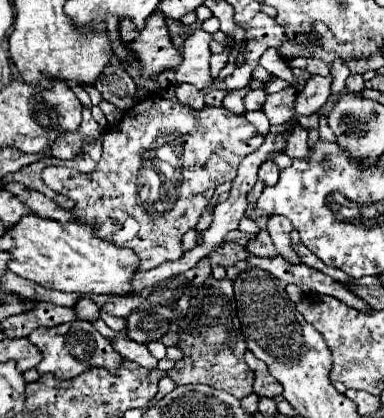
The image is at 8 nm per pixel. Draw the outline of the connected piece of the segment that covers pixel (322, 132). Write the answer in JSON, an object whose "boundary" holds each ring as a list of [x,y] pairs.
{"boundary":[[[321,115],[319,127],[317,127],[315,131],[309,131],[309,147],[315,147],[317,141],[331,141],[331,143],[335,143],[335,135],[333,135],[333,131],[327,127],[325,115]]]}

